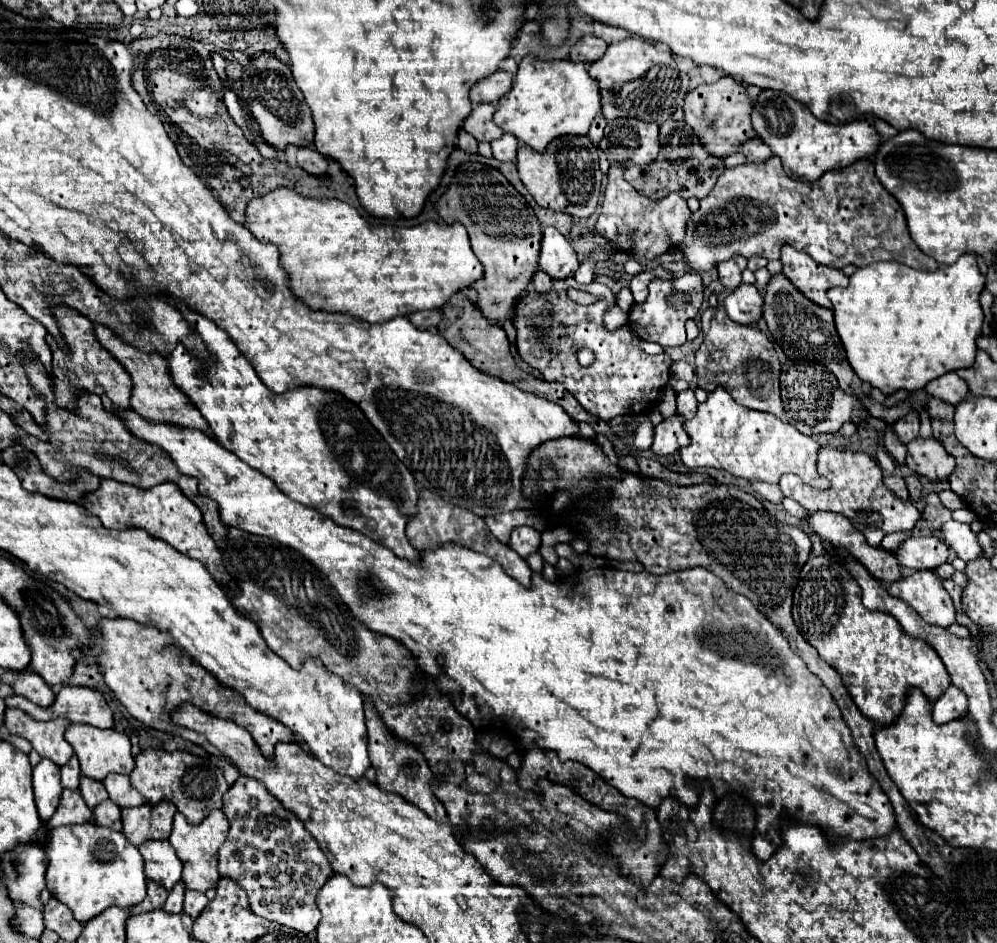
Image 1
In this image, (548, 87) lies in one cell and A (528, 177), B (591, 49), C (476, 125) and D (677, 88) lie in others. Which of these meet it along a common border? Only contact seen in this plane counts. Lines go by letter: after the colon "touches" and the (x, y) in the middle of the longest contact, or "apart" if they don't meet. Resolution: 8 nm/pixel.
A: touches (552, 140)
B: touches (579, 61)
C: touches (494, 121)
D: touches (597, 85)

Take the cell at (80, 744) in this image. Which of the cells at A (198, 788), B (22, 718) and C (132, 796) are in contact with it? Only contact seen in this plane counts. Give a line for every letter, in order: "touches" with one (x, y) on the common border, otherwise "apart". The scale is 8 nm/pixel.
A: touches (134, 766)
B: touches (67, 740)
C: touches (115, 772)

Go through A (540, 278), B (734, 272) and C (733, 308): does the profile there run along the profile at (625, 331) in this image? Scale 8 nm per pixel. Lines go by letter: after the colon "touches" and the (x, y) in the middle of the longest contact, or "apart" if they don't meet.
A: touches (541, 292)
B: apart
C: apart

